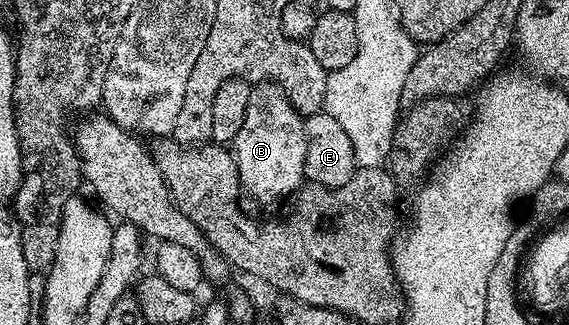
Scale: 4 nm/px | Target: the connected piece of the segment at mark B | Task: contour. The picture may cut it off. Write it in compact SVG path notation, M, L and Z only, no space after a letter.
M256 84L252 86L246 120L234 143L236 167L240 173L243 193L256 202L276 202L295 195L305 181L306 132L304 118L293 108L288 95L279 86Z

